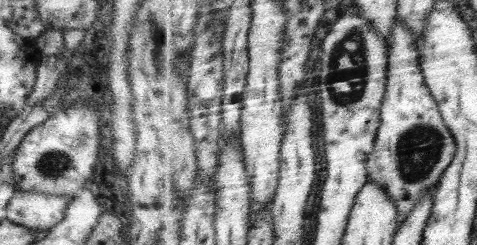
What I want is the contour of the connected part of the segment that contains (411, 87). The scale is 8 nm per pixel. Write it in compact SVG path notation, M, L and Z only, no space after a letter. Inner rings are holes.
M399 17L395 22L395 30L391 36L389 84L385 103L383 104L383 122L378 134L375 153L368 159L369 180L387 188L391 197L396 201L400 211L399 227L402 227L412 211L418 207L419 202L429 193L429 190L439 184L447 172L452 161L459 154L459 144L456 136L443 118L438 101L428 87L423 68L421 67L421 50L411 28L401 22Z

